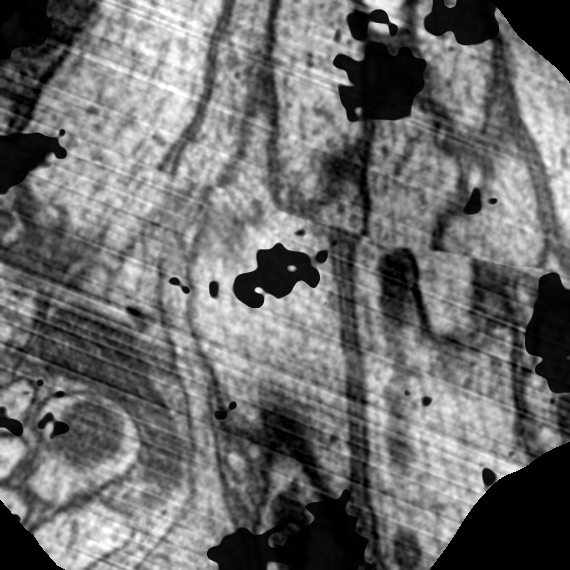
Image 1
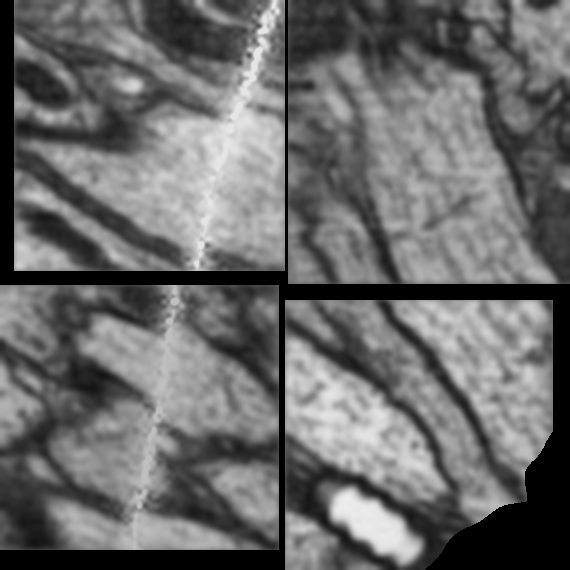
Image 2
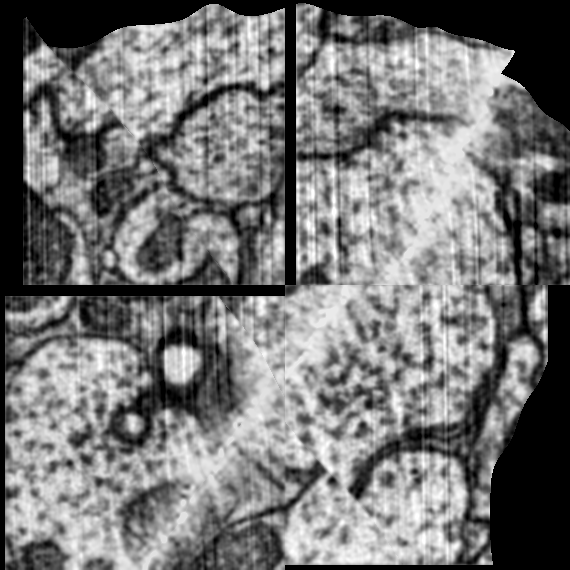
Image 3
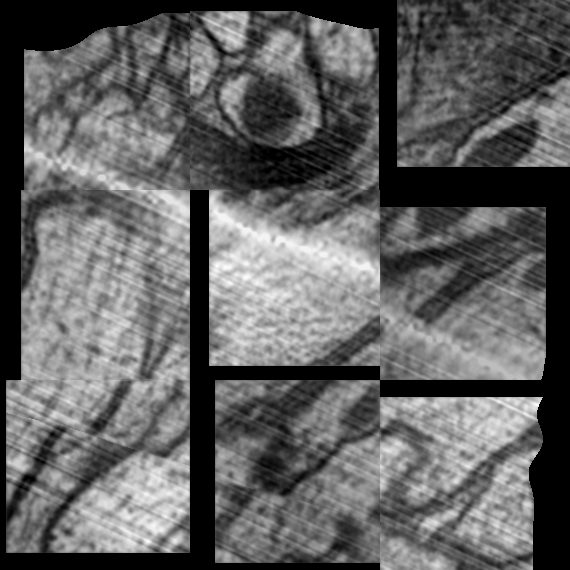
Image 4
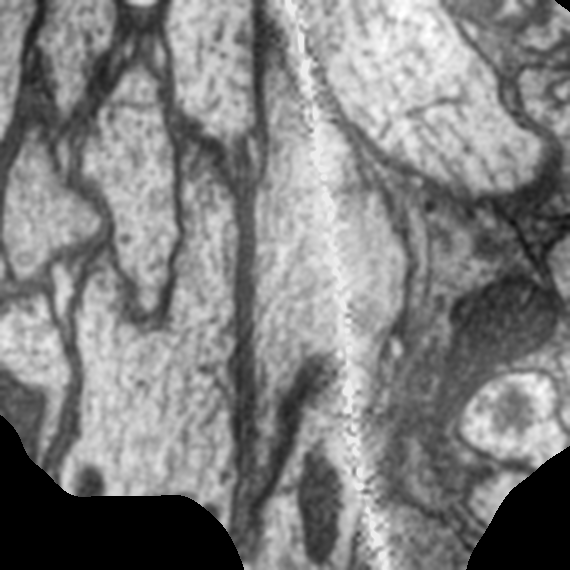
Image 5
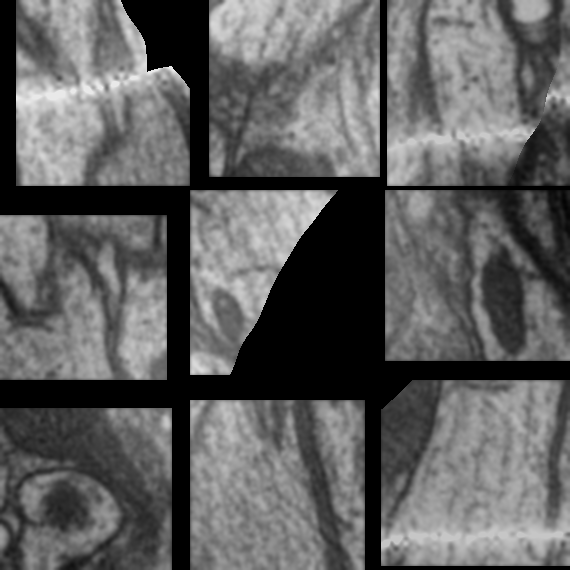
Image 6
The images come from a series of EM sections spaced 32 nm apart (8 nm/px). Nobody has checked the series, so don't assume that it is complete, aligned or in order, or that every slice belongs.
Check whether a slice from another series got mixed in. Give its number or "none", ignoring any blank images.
3

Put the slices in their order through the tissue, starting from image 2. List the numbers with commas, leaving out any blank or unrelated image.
2, 1, 4, 6, 5

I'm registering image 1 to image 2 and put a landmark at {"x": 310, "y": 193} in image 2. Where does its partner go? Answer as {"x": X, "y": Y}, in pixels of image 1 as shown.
{"x": 218, "y": 246}

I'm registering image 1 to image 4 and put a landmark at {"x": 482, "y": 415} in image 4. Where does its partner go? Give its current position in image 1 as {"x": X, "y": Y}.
{"x": 476, "y": 403}

